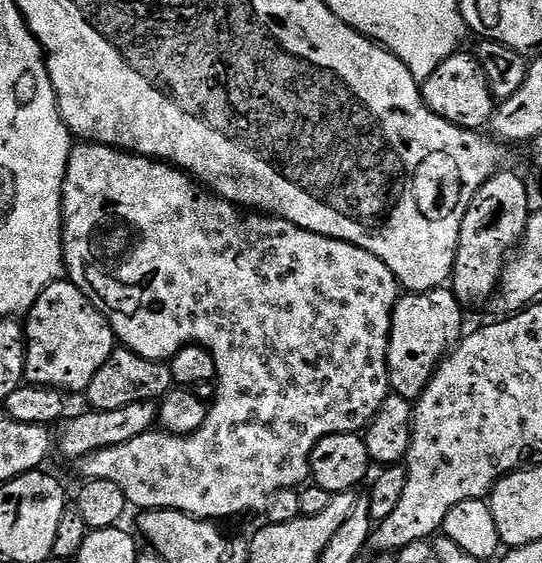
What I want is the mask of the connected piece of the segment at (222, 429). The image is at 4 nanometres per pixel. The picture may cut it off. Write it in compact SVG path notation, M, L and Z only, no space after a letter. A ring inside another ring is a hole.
M81 142L69 154L65 171L65 185L61 195L63 213L63 239L65 242L65 271L83 294L113 327L114 337L124 347L148 360L172 361L173 355L189 344L200 344L215 358L217 367L217 405L209 408L205 424L189 436L175 436L164 430L154 430L131 442L119 446L101 448L87 454L79 462L82 481L110 480L123 490L130 505L137 510L170 508L197 516L200 520L225 522L228 516L241 516L244 512L268 513L269 503L279 490L300 489L310 479L309 455L323 438L340 432L360 433L368 428L383 402L391 394L387 350L391 338L393 307L399 299L399 285L395 274L375 254L355 246L351 242L336 240L311 230L303 230L291 222L272 214L246 210L202 186L192 176L169 162L138 156L107 144Z

